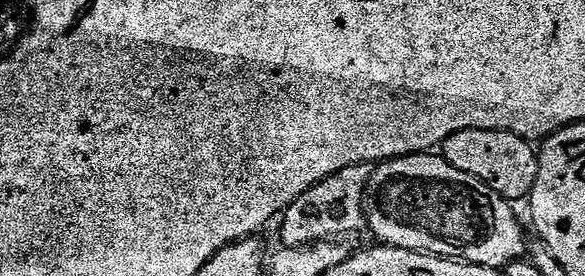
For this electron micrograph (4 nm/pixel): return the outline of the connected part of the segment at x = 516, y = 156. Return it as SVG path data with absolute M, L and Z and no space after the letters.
M466 129L457 131L441 146L441 156L457 171L481 179L497 195L507 201L519 203L519 200L530 198L531 188L535 185L539 159L537 149L528 138L513 135L507 129Z

